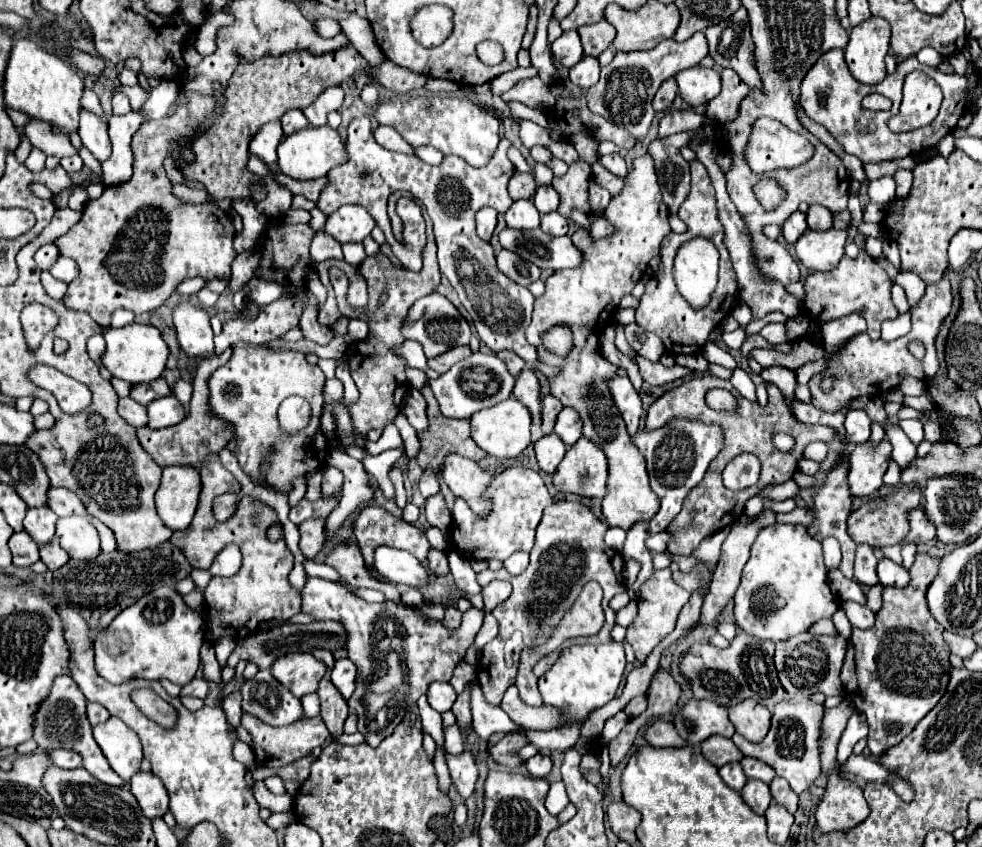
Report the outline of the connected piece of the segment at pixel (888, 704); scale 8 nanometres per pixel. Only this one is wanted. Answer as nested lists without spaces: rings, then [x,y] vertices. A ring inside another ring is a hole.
[[[916,554],[916,562],[910,568],[910,582],[904,588],[886,586],[882,594],[882,608],[876,612],[876,624],[868,630],[852,630],[844,666],[840,680],[846,690],[846,698],[852,700],[858,712],[862,712],[868,720],[870,734],[868,734],[868,748],[874,756],[880,756],[882,750],[896,746],[904,736],[908,736],[914,726],[934,708],[934,704],[942,698],[942,692],[948,684],[948,670],[950,670],[950,650],[942,640],[944,628],[930,616],[926,608],[926,588],[930,580],[934,580],[938,566],[938,558],[930,558],[926,554]]]

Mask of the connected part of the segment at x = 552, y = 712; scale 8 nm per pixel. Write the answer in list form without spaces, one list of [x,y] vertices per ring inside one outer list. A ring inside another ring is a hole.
[[[510,686],[502,698],[502,710],[510,716],[510,720],[518,726],[530,728],[530,730],[552,730],[568,722],[564,712],[560,712],[554,706],[540,706],[532,708],[526,702],[520,700],[518,688]]]

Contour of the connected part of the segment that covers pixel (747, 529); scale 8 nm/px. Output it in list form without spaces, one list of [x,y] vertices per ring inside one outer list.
[[[764,510],[760,516],[754,516],[754,518],[746,518],[742,516],[732,528],[730,528],[730,534],[726,536],[724,544],[722,544],[722,554],[720,554],[720,562],[716,566],[716,572],[712,576],[712,584],[710,584],[710,590],[704,598],[704,606],[702,606],[702,616],[700,616],[700,624],[714,624],[718,620],[718,616],[722,614],[722,610],[726,608],[726,604],[734,598],[734,592],[740,584],[740,574],[742,574],[742,568],[744,564],[748,562],[750,558],[750,546],[752,542],[756,540],[756,534],[760,528],[764,528],[766,524],[772,524],[776,522],[774,520],[774,512],[770,510]]]

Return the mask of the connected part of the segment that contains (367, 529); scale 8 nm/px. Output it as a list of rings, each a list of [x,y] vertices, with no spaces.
[[[380,506],[362,508],[354,518],[352,532],[368,564],[372,560],[374,548],[378,548],[380,544],[408,550],[420,560],[426,560],[426,554],[430,550],[430,542],[420,528],[392,516]]]

